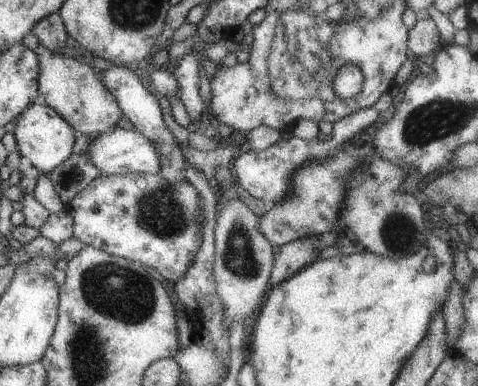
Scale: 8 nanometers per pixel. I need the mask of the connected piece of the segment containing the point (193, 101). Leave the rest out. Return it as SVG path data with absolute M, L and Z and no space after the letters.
M189 53L178 63L179 66L171 68L177 79L178 98L185 106L188 116L191 118L190 128L196 128L202 115L204 103L200 97L198 75L202 70L200 61L204 58L200 53Z

